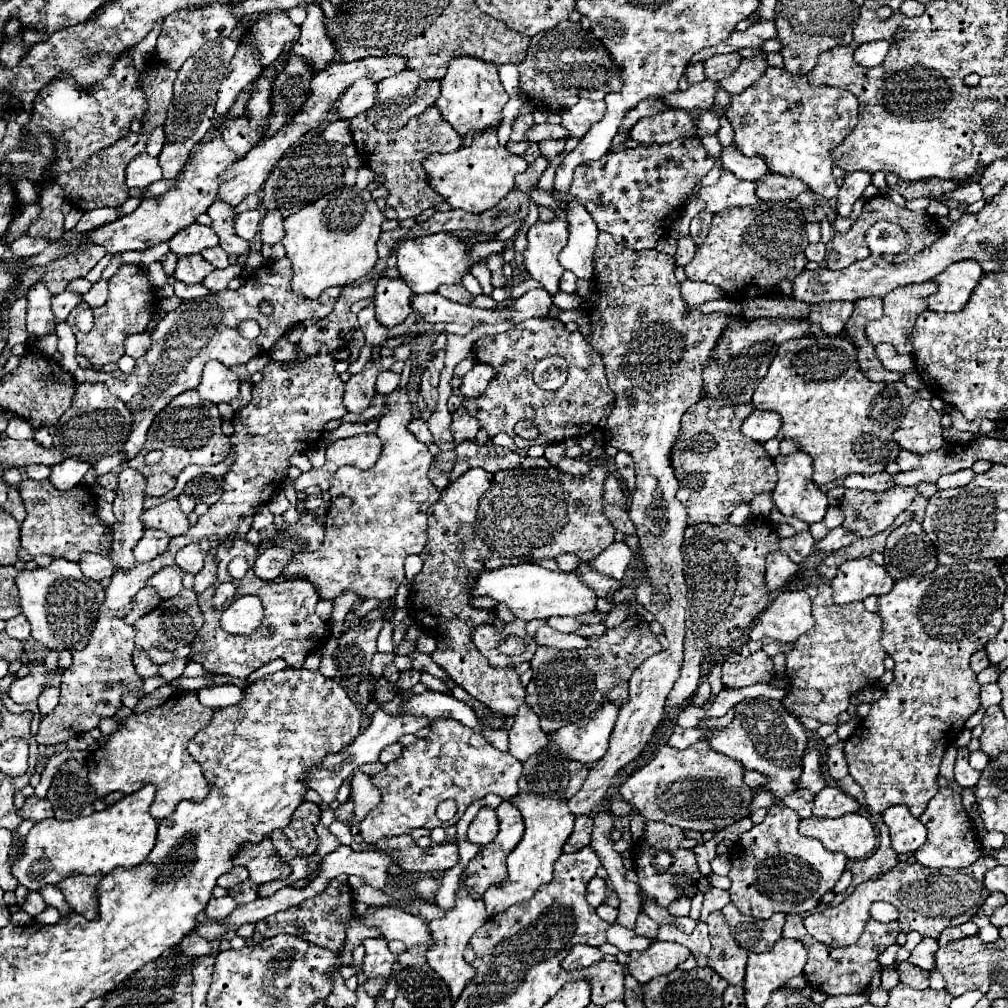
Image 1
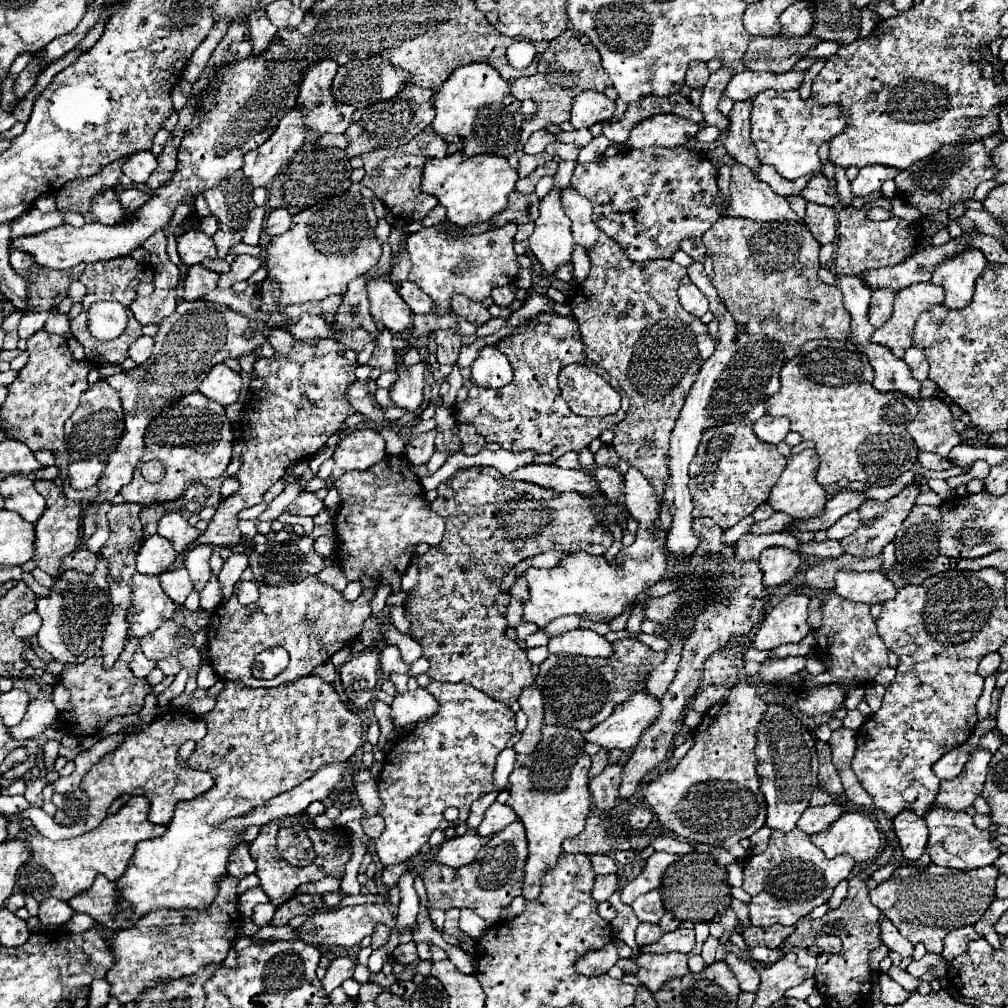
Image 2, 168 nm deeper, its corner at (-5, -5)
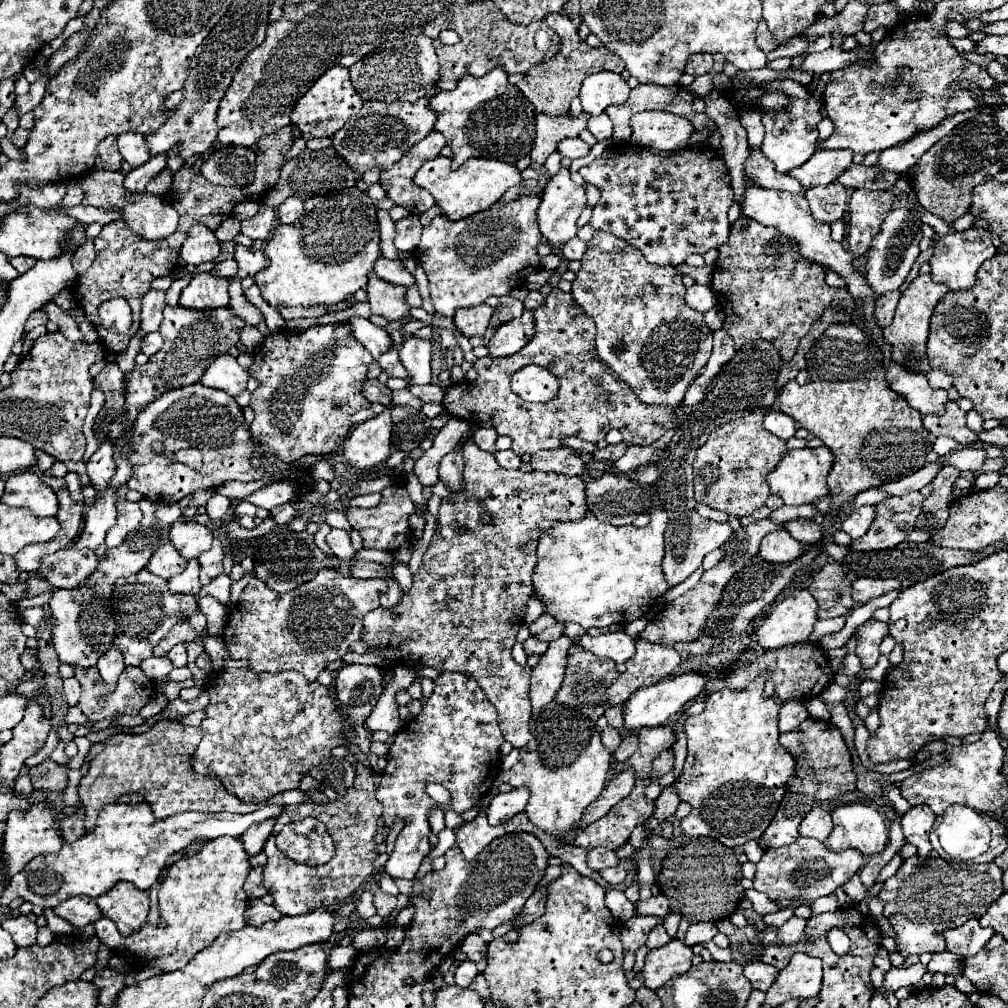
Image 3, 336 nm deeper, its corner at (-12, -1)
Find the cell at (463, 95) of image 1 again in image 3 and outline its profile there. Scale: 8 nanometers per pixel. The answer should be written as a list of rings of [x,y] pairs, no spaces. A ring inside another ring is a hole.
[[[500,67],[492,69],[484,77],[462,77],[454,91],[440,91],[434,95],[430,99],[430,109],[438,113],[434,129],[446,137],[446,143],[454,151],[452,169],[460,167],[470,157],[516,163],[532,149],[536,135],[536,113],[532,103],[508,83],[508,73]]]

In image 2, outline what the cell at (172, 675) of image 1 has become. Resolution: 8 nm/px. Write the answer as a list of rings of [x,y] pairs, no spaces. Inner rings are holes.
[[[167,657],[167,659],[161,659],[157,661],[157,667],[163,669],[165,675],[177,675],[181,671],[181,665],[177,661],[177,657]]]

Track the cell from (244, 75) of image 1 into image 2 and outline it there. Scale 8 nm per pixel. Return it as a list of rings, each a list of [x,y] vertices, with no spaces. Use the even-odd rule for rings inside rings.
[[[253,11],[249,15],[251,25],[251,39],[253,39],[253,53],[259,53],[259,49],[265,49],[273,35],[277,33],[277,27],[269,21],[267,11]]]

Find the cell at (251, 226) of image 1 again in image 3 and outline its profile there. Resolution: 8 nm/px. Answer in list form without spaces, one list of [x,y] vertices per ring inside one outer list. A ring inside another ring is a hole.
[[[262,205],[252,219],[242,221],[242,233],[248,235],[250,239],[268,239],[272,231],[272,221],[274,209],[270,205]]]

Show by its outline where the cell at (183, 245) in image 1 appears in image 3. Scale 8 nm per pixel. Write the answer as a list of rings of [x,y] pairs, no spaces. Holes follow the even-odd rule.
[[[196,223],[190,227],[186,241],[180,247],[180,257],[184,263],[200,265],[206,261],[214,261],[220,255],[220,241],[214,237],[206,225]]]

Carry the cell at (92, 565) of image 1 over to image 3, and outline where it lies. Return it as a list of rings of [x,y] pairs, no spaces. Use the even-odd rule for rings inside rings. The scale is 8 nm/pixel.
[[[66,547],[42,557],[38,575],[48,579],[56,589],[74,589],[98,567],[98,557],[92,549]]]

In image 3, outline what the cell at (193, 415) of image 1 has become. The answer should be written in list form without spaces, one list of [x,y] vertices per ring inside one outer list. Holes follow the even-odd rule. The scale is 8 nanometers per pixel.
[[[200,383],[188,385],[182,389],[174,389],[164,393],[160,399],[152,401],[140,413],[134,429],[132,429],[132,449],[130,449],[130,463],[134,473],[128,481],[128,489],[142,493],[142,497],[162,505],[162,503],[178,503],[182,497],[194,493],[196,489],[216,489],[224,481],[256,481],[270,477],[272,467],[250,467],[250,455],[256,449],[250,431],[244,425],[242,409],[238,403],[224,391],[204,387]],[[160,441],[164,445],[164,453],[156,453],[152,443]],[[194,447],[202,451],[204,465],[200,471],[186,469],[178,473],[178,463],[168,459],[170,453],[176,449]]]

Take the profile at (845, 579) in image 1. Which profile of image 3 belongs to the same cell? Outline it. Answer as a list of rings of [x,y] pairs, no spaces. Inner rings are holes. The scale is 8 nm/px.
[[[860,577],[852,583],[852,597],[858,605],[868,603],[874,597],[880,597],[884,593],[890,593],[892,589],[900,589],[900,581],[896,579],[872,579],[872,577]]]

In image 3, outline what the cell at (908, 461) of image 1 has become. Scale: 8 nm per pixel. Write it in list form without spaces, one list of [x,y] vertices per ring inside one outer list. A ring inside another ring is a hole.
[[[962,447],[962,449],[956,449],[950,455],[946,455],[944,463],[956,467],[958,471],[976,471],[982,467],[984,459],[986,459],[986,455],[984,455],[982,447]]]

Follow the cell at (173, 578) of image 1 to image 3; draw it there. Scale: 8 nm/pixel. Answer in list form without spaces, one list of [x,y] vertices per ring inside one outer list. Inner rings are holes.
[[[190,559],[186,569],[180,575],[174,575],[168,579],[168,589],[172,593],[188,593],[188,595],[196,595],[200,591],[200,581],[198,581],[198,559]]]

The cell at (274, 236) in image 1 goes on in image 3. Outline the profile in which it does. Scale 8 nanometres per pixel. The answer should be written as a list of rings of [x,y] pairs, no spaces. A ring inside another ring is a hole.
[[[288,197],[280,207],[278,207],[278,219],[280,223],[296,223],[304,213],[302,201],[298,197]]]

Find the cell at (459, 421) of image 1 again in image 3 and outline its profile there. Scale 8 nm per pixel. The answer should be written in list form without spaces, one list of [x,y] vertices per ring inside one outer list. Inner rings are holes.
[[[478,427],[478,429],[472,433],[470,439],[472,439],[480,449],[494,453],[494,451],[496,451],[496,447],[494,447],[496,437],[498,437],[498,435],[496,435],[496,431],[494,431],[492,427]]]

